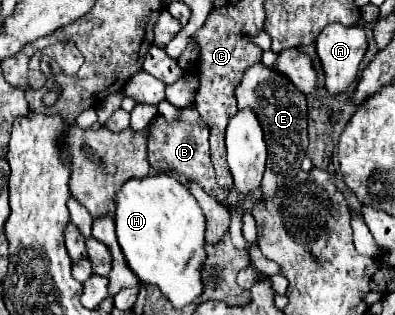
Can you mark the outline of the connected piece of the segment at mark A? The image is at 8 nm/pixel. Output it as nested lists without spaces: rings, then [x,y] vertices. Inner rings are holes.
[[[330,24],[326,26],[316,40],[316,54],[320,58],[322,70],[324,70],[324,88],[328,90],[328,94],[340,94],[344,92],[358,76],[358,66],[364,58],[368,44],[366,44],[366,30],[362,26],[352,26],[352,28],[344,28],[342,24]]]

